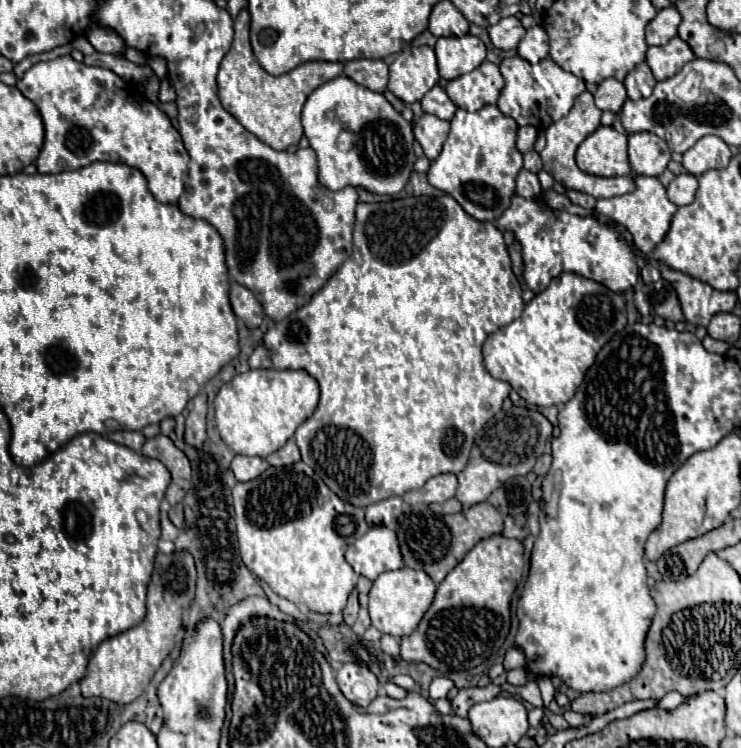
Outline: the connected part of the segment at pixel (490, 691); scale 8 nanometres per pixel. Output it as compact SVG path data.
M488 684L486 688L464 688L452 700L452 712L456 716L460 716L460 718L466 718L466 714L468 714L472 704L492 700L498 694L500 694L500 686L496 686L496 684Z

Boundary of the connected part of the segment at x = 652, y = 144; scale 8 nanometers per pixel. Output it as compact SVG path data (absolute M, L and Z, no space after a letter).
M636 132L628 136L628 160L636 174L660 176L670 162L670 148L656 134Z

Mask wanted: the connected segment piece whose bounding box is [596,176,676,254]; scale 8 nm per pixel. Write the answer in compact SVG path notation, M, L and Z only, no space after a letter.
M636 176L636 190L632 194L598 200L596 212L620 222L622 226L626 226L630 230L630 234L634 236L636 248L640 248L644 254L652 254L654 248L664 240L664 236L670 230L670 222L672 222L672 216L676 212L676 206L668 200L666 188L660 184L658 178Z

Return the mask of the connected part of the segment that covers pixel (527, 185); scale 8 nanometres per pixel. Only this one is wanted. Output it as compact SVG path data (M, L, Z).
M522 170L516 180L516 194L522 198L528 198L528 200L536 200L540 196L540 192L542 192L542 188L540 188L538 176L528 170Z

